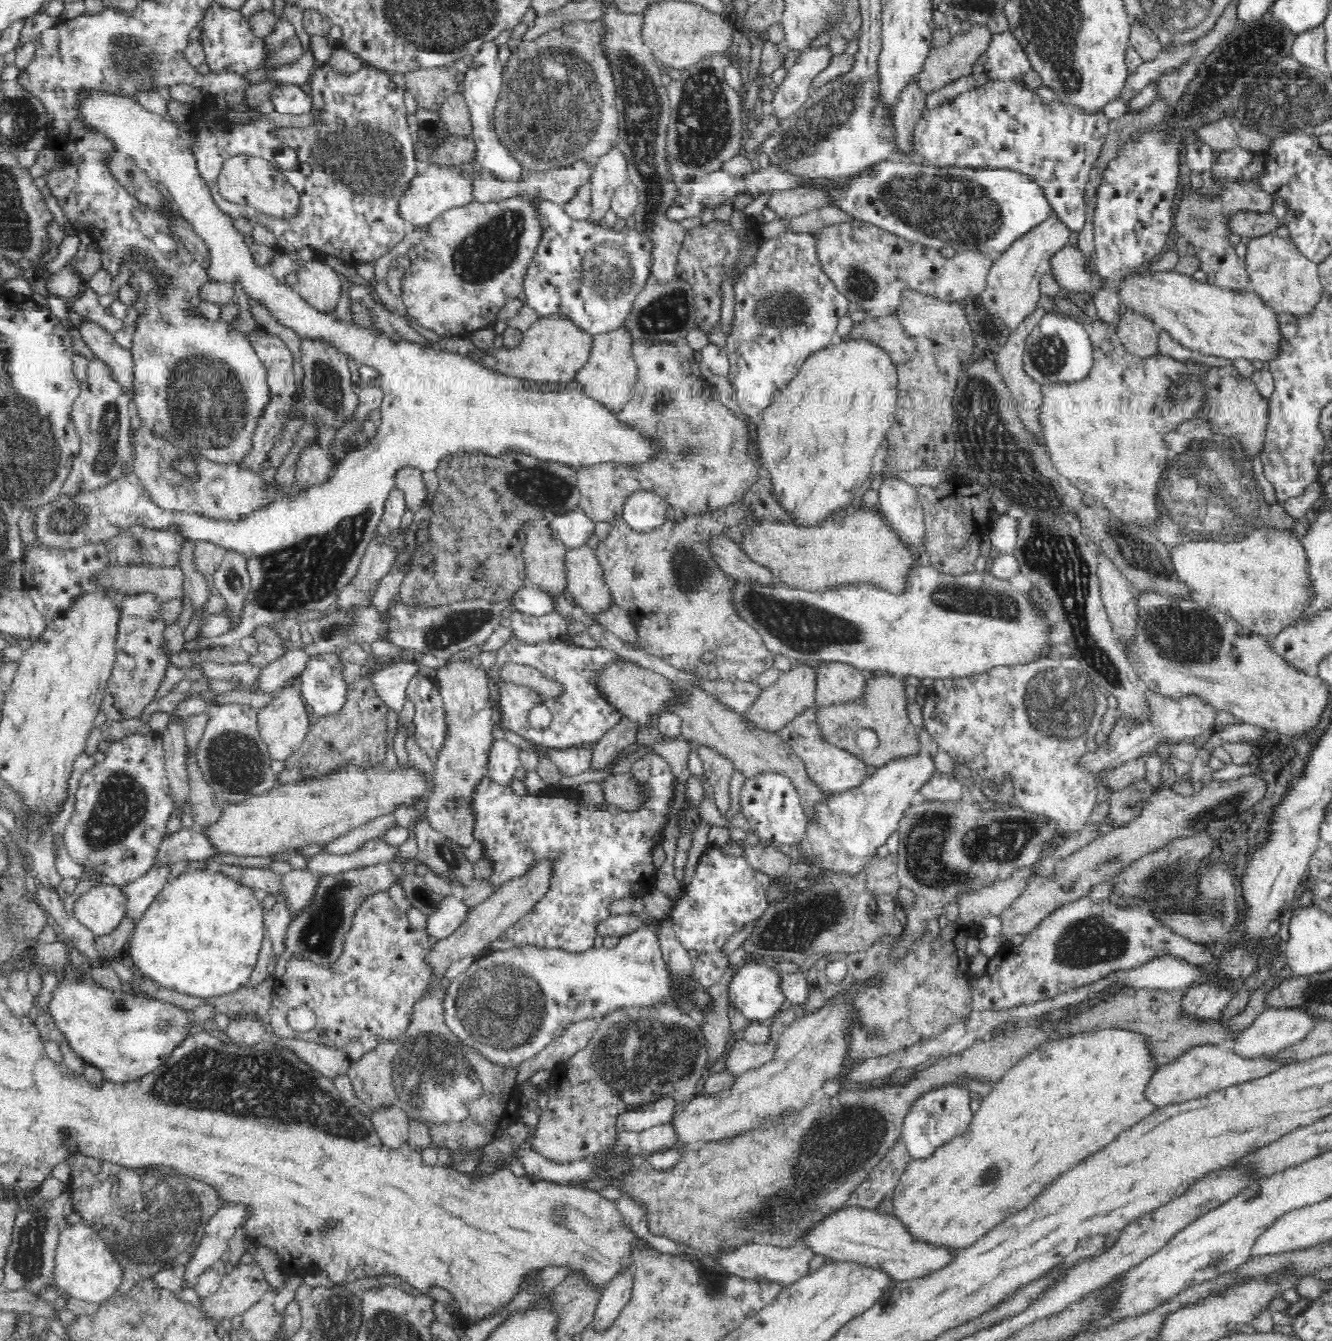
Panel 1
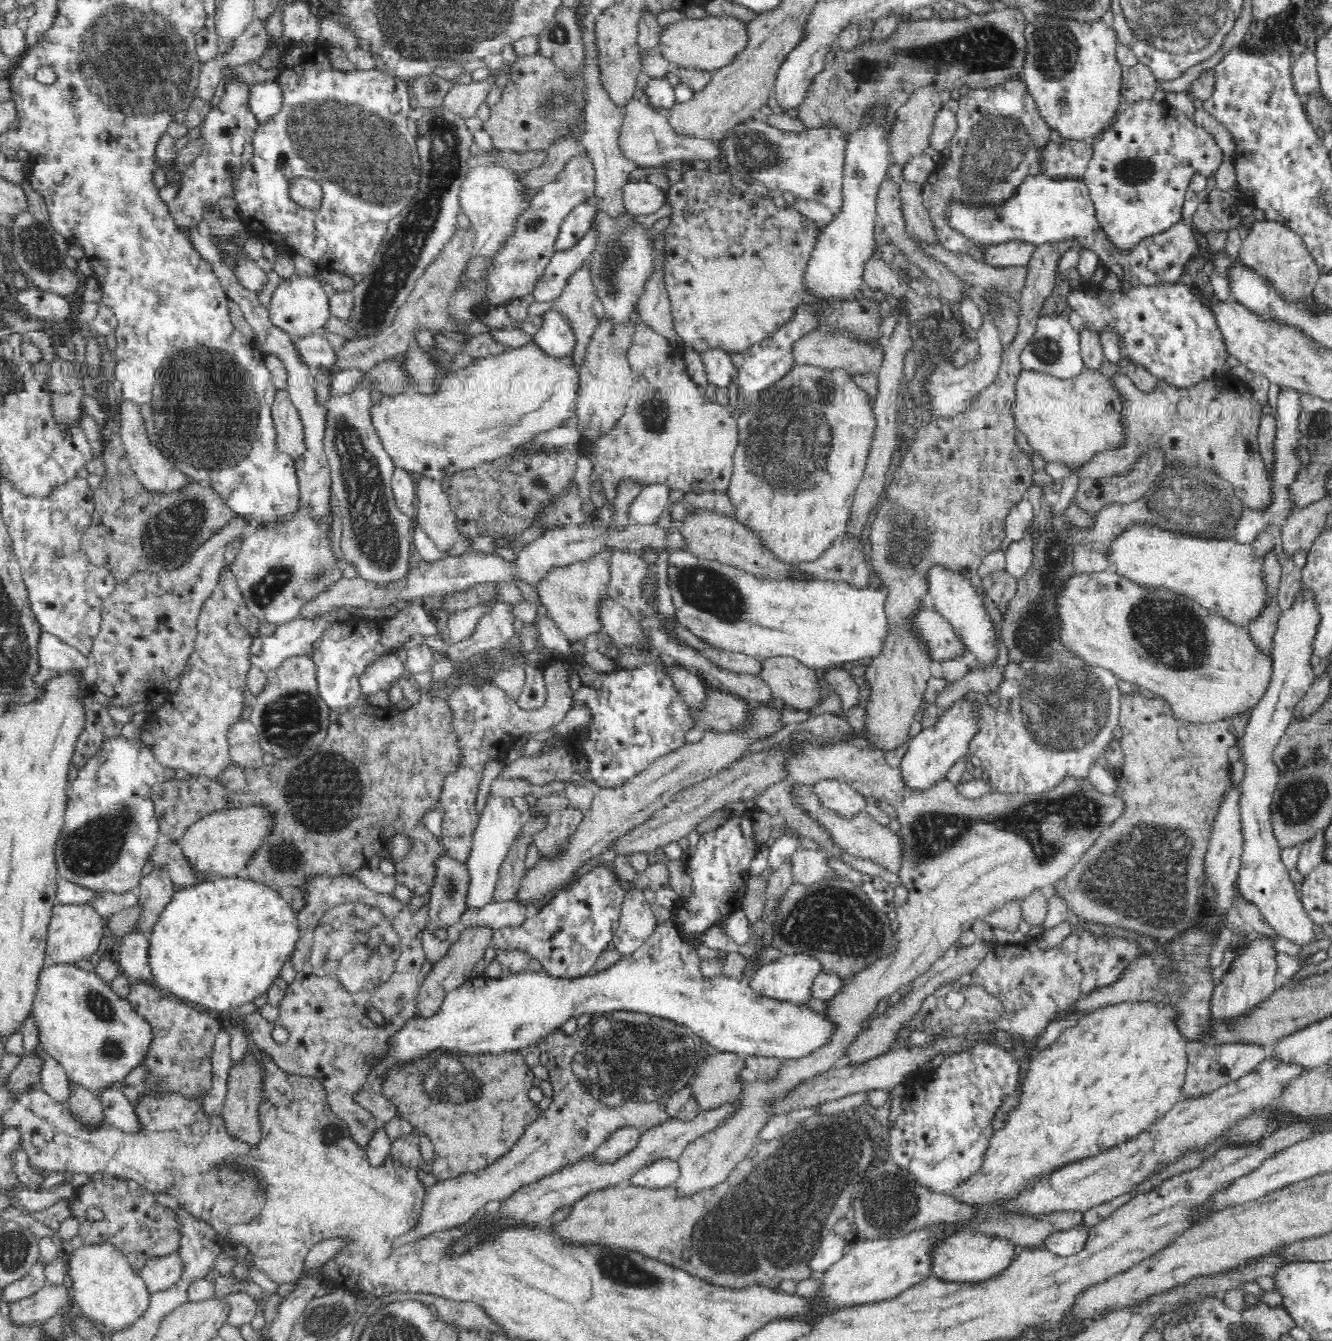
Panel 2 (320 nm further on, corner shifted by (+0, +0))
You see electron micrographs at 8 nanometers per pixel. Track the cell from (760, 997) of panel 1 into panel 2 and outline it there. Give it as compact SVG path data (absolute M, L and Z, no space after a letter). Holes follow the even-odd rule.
M781 955L771 964L760 965L748 986L756 995L767 999L804 1005L810 1000L810 986L820 973L820 963L813 957Z

